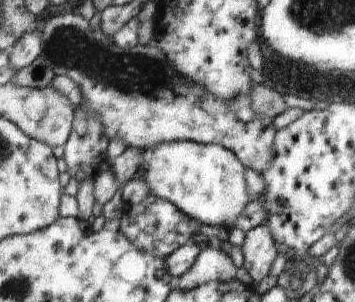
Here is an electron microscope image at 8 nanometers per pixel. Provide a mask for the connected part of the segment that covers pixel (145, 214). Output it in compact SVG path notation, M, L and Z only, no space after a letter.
M150 195L139 205L128 205L125 215L120 216L120 227L123 235L131 239L131 243L139 251L147 251L155 257L167 258L190 239L189 233L197 233L199 225L187 227L187 217L171 201Z

